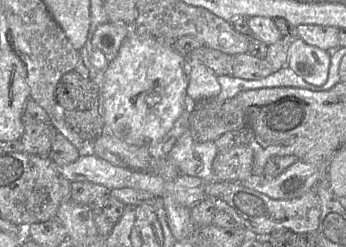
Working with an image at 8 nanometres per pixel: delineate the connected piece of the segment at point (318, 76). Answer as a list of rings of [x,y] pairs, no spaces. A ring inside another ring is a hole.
[[[298,37],[289,45],[287,63],[307,83],[321,86],[328,79],[330,58],[330,52],[308,45]]]

